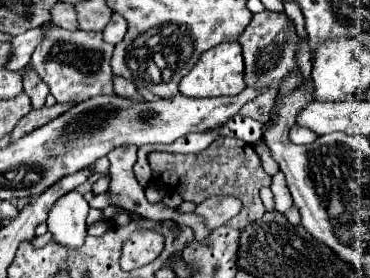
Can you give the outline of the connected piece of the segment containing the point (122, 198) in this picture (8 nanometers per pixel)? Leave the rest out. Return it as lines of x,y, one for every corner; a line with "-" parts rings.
119,146
119,148
115,148
107,158
109,158
109,162
111,162
109,172
111,172
111,176
113,176
113,180
111,180
111,184
109,184
109,192
115,194
113,204
117,204
117,206
121,206
121,208
125,208
125,210
137,212
137,214
141,214
141,216
145,216
145,218
149,218
149,220
157,220
157,222
159,222
159,220
171,218
171,220
175,220
175,222
179,222
179,224
185,224
185,226
189,226
189,228
195,230
195,238
197,238
199,242
203,242
203,240
209,236
211,230
205,228
203,220
201,220
195,212
191,212
191,214
181,214
181,212
177,212
175,208
165,208
165,206
161,206
161,204
149,204
149,202
147,202
147,198
145,198
145,194
143,194
143,188
139,186
139,182
137,182
135,176
133,176
133,164
137,162
137,148
135,148
135,146

